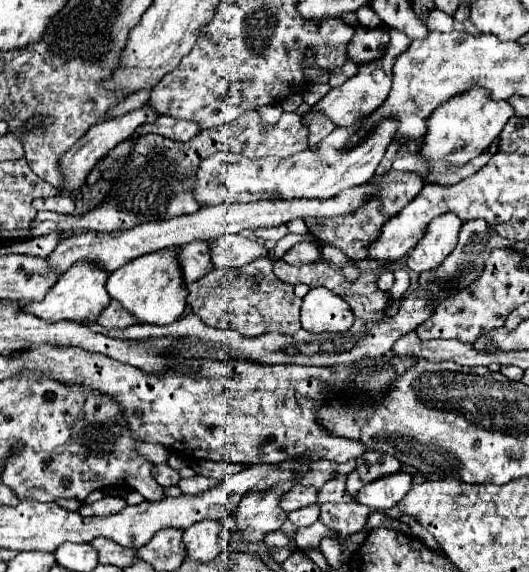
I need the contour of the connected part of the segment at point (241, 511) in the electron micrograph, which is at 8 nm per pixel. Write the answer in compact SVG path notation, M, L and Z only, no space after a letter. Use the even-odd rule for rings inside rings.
M279 484L279 488L271 492L251 492L251 496L241 500L241 504L235 508L241 542L257 544L265 538L265 534L281 528L281 524L287 520L287 514L279 508L279 498L291 486L293 484Z

